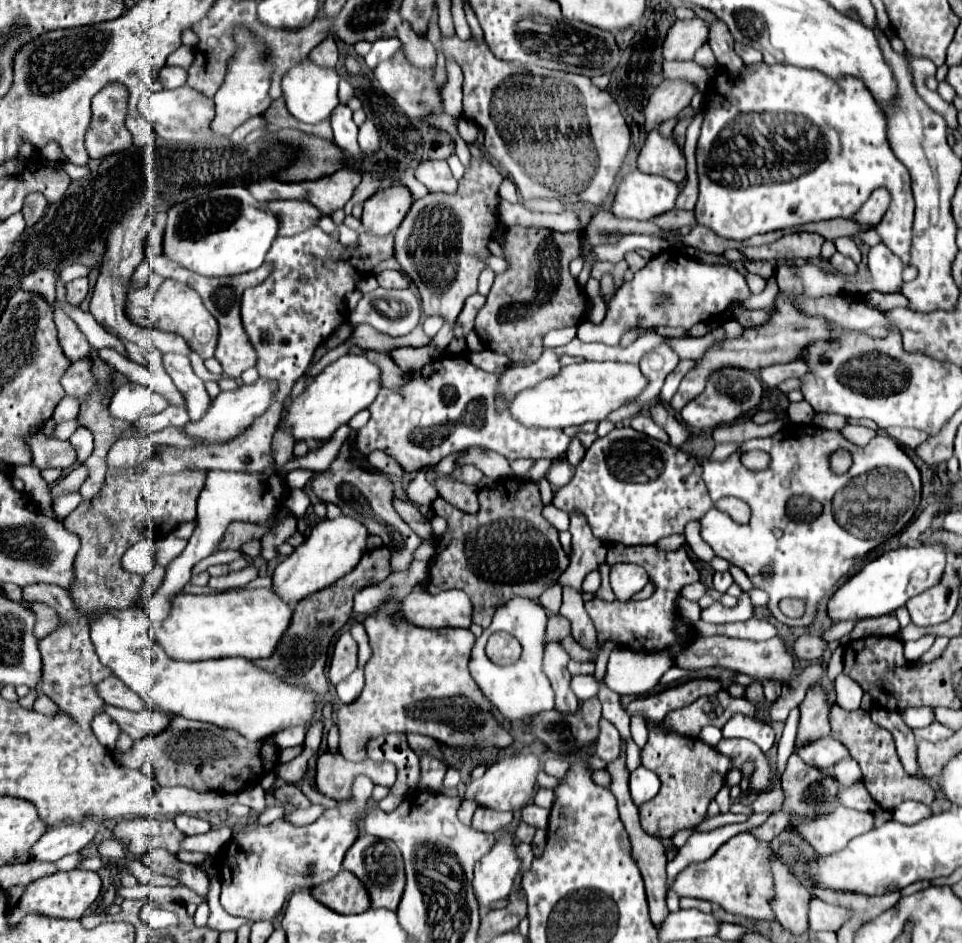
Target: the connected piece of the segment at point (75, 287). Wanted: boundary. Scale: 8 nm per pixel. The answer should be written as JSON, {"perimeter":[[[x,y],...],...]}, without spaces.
{"perimeter":[[[75,278],[75,280],[71,280],[67,284],[67,300],[69,300],[69,304],[73,304],[73,306],[81,304],[81,300],[87,296],[87,286],[89,286],[87,278]]]}

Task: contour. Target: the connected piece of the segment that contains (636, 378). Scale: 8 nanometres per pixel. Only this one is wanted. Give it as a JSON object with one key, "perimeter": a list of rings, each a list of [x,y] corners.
{"perimeter":[[[581,362],[563,366],[555,378],[545,378],[543,382],[521,390],[511,400],[511,416],[527,428],[565,428],[579,426],[585,422],[601,422],[609,412],[637,398],[647,386],[645,376],[637,364],[621,362]]]}

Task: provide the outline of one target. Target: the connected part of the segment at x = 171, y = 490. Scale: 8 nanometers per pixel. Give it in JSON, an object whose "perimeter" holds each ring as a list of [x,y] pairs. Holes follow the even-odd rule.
{"perimeter":[[[149,436],[119,438],[107,452],[105,486],[99,492],[99,498],[83,500],[63,520],[65,528],[77,534],[81,540],[81,548],[73,564],[75,578],[69,594],[77,610],[83,612],[87,620],[93,620],[95,614],[107,610],[137,606],[137,598],[145,580],[139,574],[125,574],[125,570],[121,568],[121,554],[125,552],[125,548],[135,544],[139,538],[151,538],[157,542],[159,538],[171,534],[179,522],[195,520],[195,504],[199,492],[205,486],[207,470],[191,470],[157,478],[149,472],[139,472],[139,464],[145,462],[145,458],[149,458],[151,454],[157,454],[159,450],[163,450],[163,444],[155,444]],[[118,467],[125,467],[125,474],[112,476]],[[113,542],[117,542],[119,546],[115,554],[111,552]]]}

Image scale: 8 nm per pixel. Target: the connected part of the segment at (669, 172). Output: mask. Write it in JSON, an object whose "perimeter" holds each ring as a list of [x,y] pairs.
{"perimeter":[[[659,134],[647,136],[637,158],[637,168],[645,174],[663,176],[675,184],[685,180],[685,158],[679,146],[675,140],[665,140]]]}

